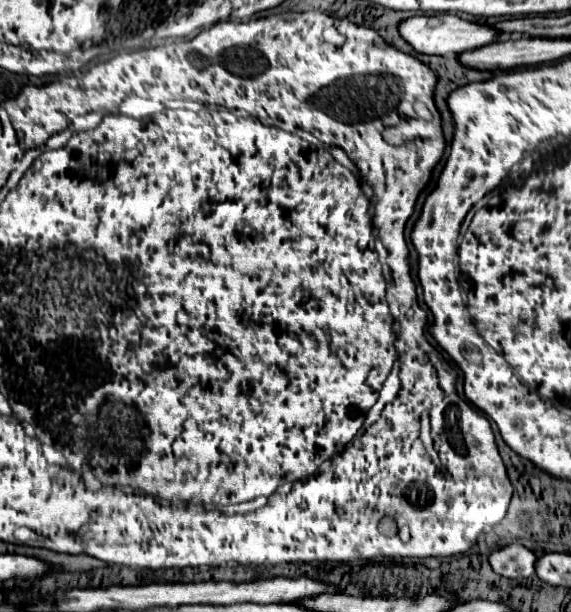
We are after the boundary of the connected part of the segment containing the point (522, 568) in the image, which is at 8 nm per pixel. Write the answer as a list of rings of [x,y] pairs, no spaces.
[[[507,544],[489,556],[493,570],[505,578],[531,578],[535,574],[537,554],[523,544]]]

